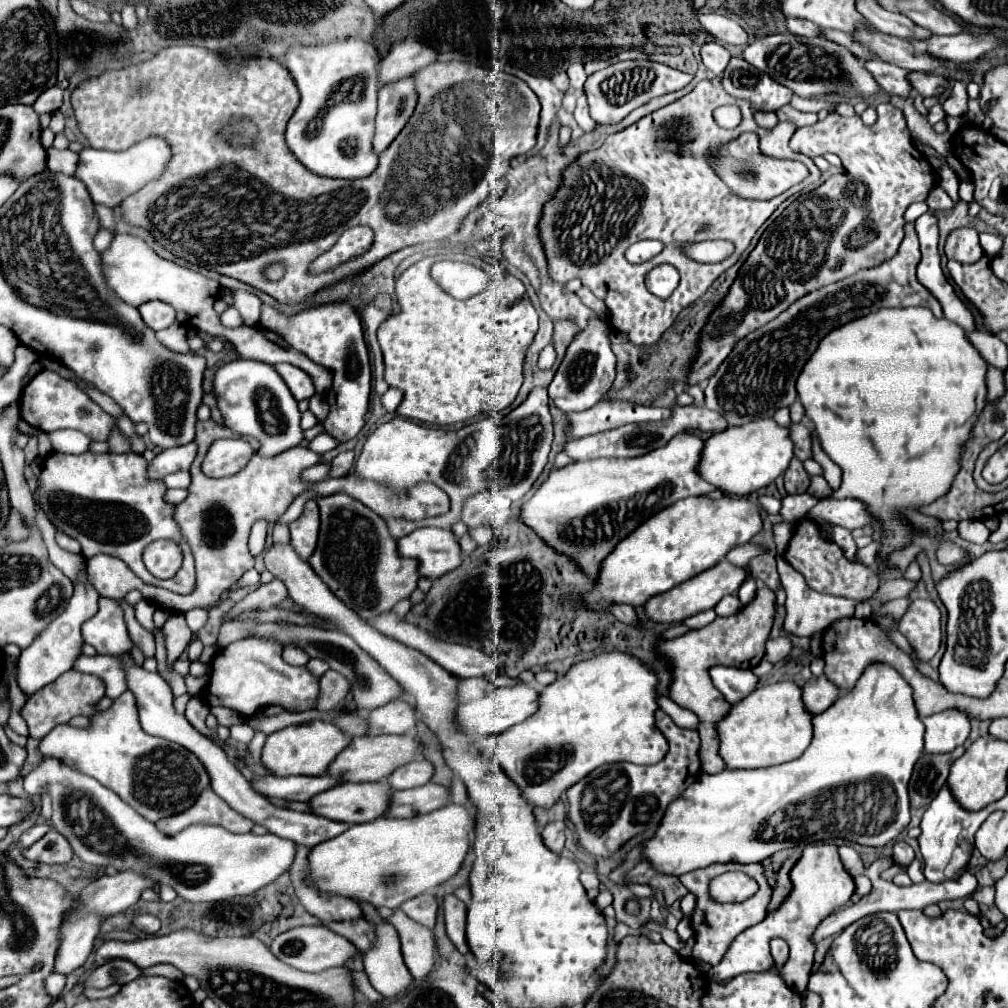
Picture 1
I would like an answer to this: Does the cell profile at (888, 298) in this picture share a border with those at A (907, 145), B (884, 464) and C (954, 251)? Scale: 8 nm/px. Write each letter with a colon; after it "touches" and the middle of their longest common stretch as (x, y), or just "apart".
A: touches (803, 296)
B: touches (852, 321)
C: apart

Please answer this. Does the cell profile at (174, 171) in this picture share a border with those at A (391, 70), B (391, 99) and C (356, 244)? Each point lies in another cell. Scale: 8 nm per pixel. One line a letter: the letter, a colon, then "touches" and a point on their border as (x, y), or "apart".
A: touches (422, 69)
B: touches (408, 119)
C: touches (346, 259)

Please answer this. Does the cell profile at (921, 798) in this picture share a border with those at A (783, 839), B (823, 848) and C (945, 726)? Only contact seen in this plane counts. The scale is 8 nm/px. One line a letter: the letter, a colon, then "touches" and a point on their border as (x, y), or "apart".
A: touches (909, 780)
B: apart
C: touches (942, 752)

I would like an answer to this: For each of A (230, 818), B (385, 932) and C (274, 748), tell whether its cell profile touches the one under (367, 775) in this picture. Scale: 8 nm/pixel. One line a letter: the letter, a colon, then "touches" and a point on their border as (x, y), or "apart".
A: apart
B: apart
C: touches (337, 754)

